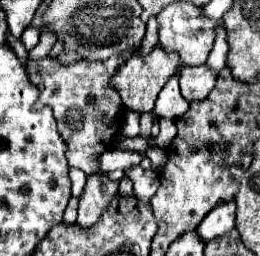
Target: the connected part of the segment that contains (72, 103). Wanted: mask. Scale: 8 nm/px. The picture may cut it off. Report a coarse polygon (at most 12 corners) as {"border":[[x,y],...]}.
{"border":[[26,61],[66,141],[68,165],[106,175],[98,157],[122,131],[110,79],[102,63]]}

